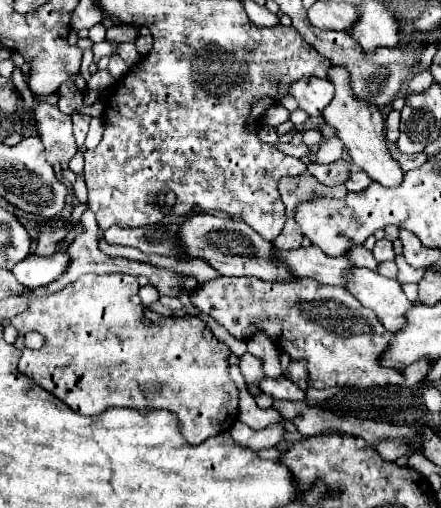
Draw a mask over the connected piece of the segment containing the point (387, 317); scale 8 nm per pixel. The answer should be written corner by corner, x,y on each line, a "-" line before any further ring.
351,267
345,271
345,289
357,297
361,305
373,311
387,331
395,333
403,327
403,315
411,303
395,279
381,277
371,269

